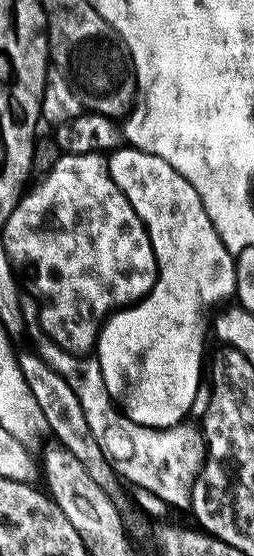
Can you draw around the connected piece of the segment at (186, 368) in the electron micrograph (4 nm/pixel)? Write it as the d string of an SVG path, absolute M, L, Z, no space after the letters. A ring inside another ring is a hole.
M127 146L128 148L119 148L112 156L109 156L109 167L111 169L111 177L113 182L117 182L117 186L125 194L125 198L129 198L129 202L134 208L134 212L141 218L147 232L150 234L150 242L154 248L154 254L158 262L158 277L155 279L155 285L149 290L149 294L137 303L126 308L118 309L111 313L103 322L102 328L99 330L99 339L95 342L93 349L94 355L97 357L101 366L101 378L105 378L105 390L109 390L112 400L121 405L123 415L130 420L138 420L141 424L148 426L158 425L167 416L167 412L187 412L195 404L195 399L199 396L199 379L204 379L205 366L203 370L203 339L209 336L209 328L205 323L203 325L203 311L211 308L214 304L219 304L222 300L231 300L235 294L236 288L236 268L235 256L232 249L224 244L223 237L217 234L214 219L209 215L208 205L205 203L204 197L200 196L199 189L195 188L186 181L177 170L169 166L164 159L159 158L149 150Z

